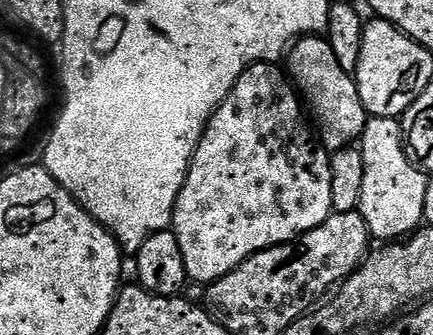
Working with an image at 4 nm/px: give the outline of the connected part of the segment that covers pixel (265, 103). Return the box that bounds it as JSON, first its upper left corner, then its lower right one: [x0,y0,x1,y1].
[171,62,332,286]

